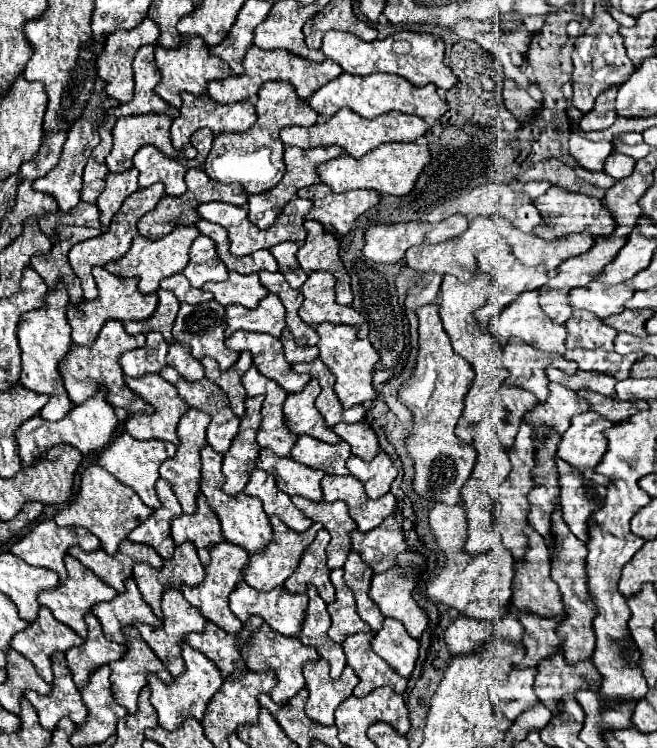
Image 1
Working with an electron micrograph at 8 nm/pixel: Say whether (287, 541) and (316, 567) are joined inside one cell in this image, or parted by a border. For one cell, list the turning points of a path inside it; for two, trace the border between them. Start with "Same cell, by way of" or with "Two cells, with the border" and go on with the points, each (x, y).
Two cells, with the border (293, 573), (294, 570), (298, 567), (300, 558), (302, 558), (303, 553), (306, 551), (307, 545), (310, 545), (311, 541), (315, 540)

